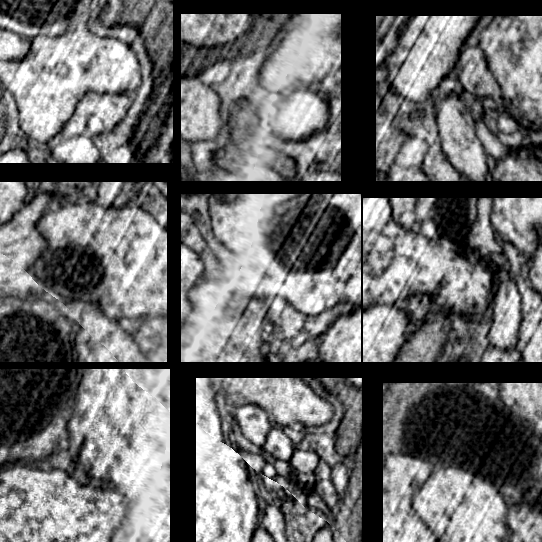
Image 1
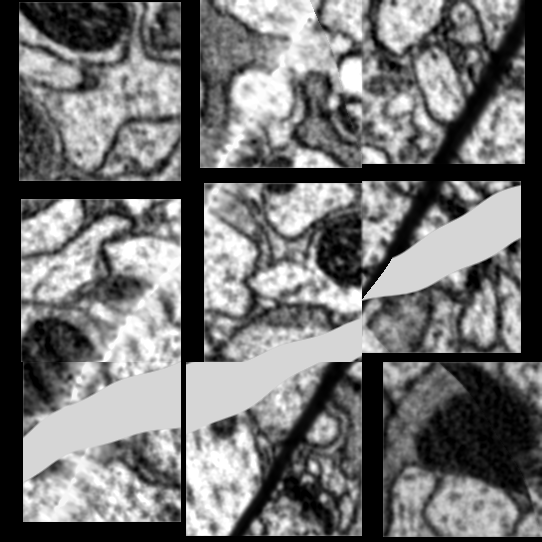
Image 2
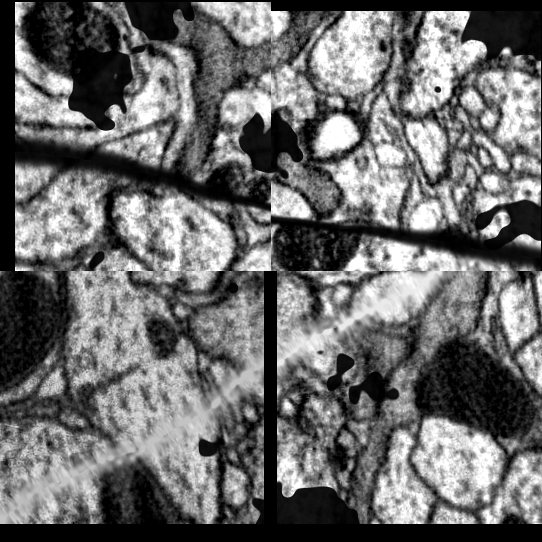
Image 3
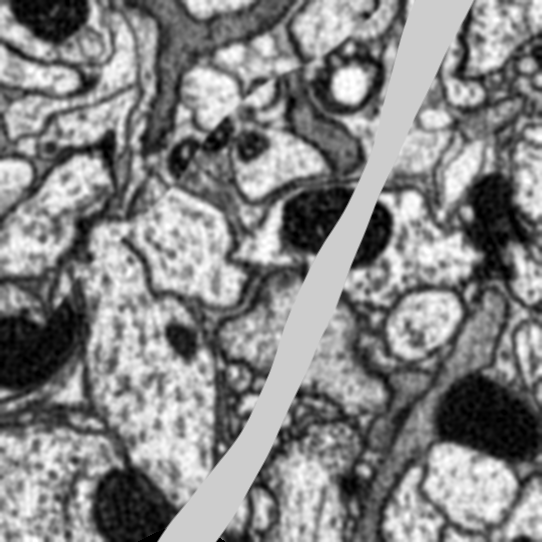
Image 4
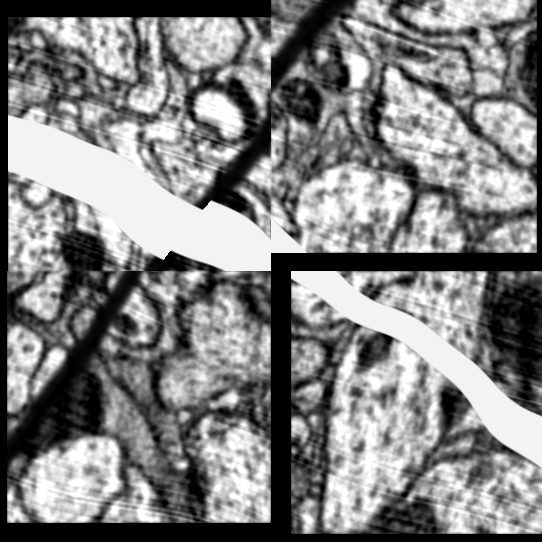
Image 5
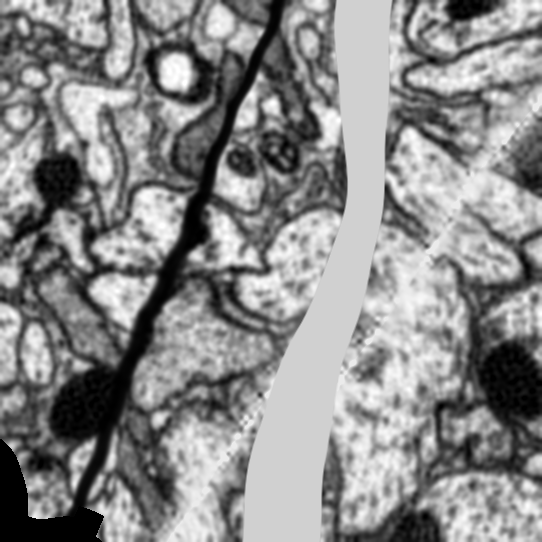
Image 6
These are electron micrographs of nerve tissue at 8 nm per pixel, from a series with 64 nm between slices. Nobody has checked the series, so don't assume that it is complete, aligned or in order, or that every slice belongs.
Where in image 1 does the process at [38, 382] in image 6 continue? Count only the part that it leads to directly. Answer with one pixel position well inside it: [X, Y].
[504, 331]

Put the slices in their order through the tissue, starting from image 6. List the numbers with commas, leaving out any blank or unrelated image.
6, 5, 4, 3, 2, 1

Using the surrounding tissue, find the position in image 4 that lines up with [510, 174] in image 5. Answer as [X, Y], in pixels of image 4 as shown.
[2, 235]

